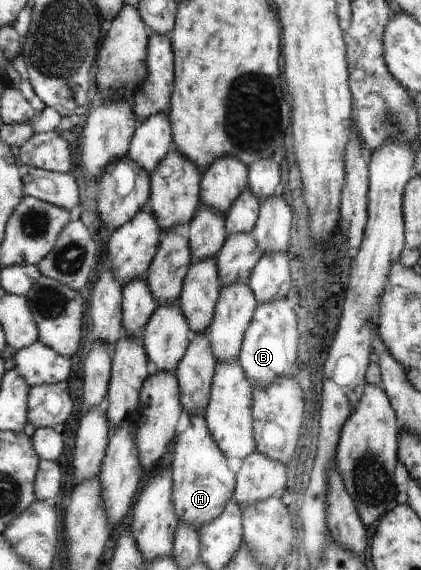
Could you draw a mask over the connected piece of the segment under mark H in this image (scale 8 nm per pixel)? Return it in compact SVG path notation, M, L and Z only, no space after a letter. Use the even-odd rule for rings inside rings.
M183 413L178 422L177 435L179 439L175 441L169 468L174 481L174 511L179 522L183 521L198 531L224 513L236 491L237 475L227 466L227 457L210 433L204 415Z

